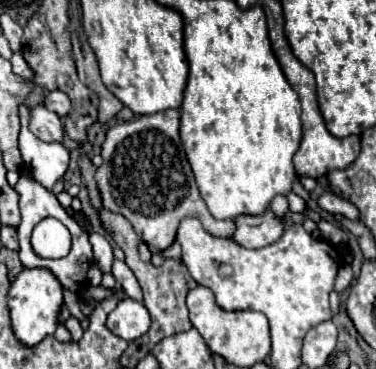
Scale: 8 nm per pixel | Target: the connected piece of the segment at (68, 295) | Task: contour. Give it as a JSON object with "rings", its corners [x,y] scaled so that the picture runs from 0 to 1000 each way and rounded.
{"rings":[[[168,783],[168,810],[173,810],[173,827],[184,832],[189,854],[194,854],[194,859],[205,859],[205,864],[215,870],[221,892],[226,892],[237,864],[231,864],[231,859],[221,859],[221,848],[215,848],[215,837],[210,837],[210,805],[205,805],[205,794],[194,794],[194,789],[184,789],[184,783]]]}

